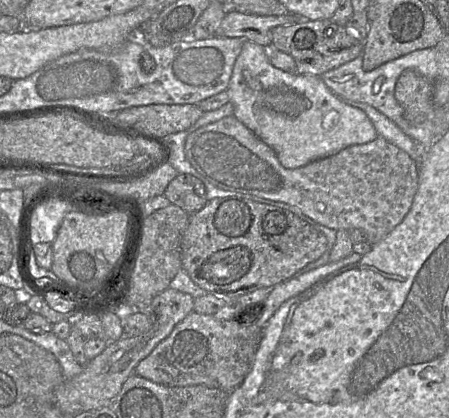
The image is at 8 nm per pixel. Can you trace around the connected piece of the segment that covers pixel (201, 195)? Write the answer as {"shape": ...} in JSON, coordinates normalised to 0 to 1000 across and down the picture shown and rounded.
{"shape":[[[396,416],[370,447],[365,469],[416,510],[448,502],[463,483],[457,443],[425,416]]]}

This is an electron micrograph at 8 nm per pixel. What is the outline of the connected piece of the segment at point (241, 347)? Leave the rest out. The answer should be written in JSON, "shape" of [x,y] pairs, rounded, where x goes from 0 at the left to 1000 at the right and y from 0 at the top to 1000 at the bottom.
{"shape":[[[432,742],[301,878],[298,895],[370,923],[457,921],[517,940],[557,890],[584,811],[584,785],[552,758],[483,763]]]}

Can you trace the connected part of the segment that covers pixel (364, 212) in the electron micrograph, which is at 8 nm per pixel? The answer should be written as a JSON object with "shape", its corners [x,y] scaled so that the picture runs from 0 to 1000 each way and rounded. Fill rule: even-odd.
{"shape":[[[519,275],[425,318],[412,340],[412,368],[425,395],[490,452],[552,459],[635,483],[661,495],[702,531],[746,553],[804,548],[815,560],[815,579],[826,586],[851,574],[895,531],[931,450],[927,388],[902,361],[844,325],[831,337],[777,349],[675,400],[639,404],[626,395],[612,361]]]}

